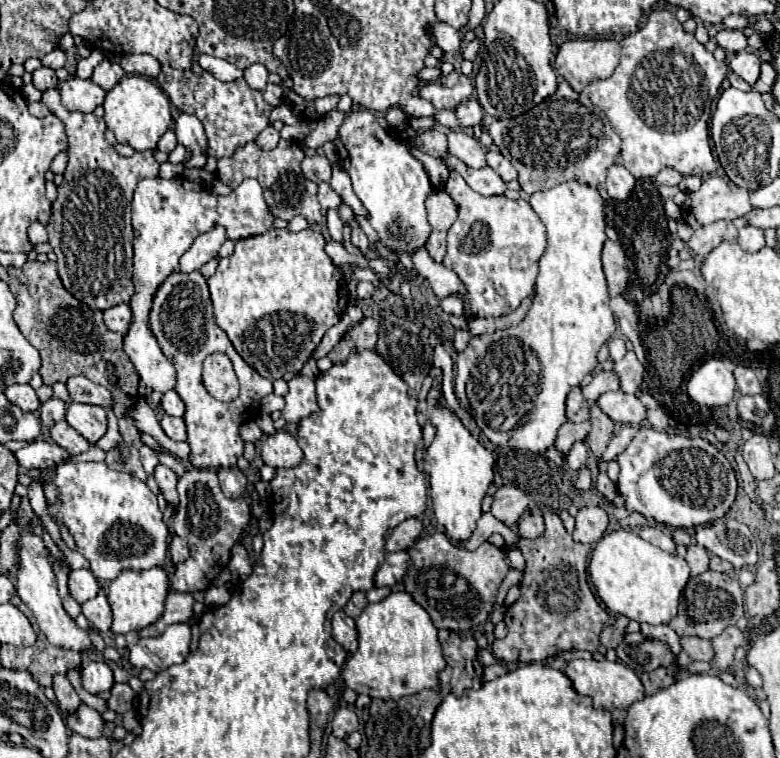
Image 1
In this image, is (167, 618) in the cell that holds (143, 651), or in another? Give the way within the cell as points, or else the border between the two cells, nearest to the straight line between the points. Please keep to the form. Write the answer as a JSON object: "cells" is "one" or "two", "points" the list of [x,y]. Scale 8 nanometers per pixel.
{"cells":"two","points":[[139,637],[158,637],[161,636],[167,630],[167,627],[171,626],[172,624],[188,623]]}

